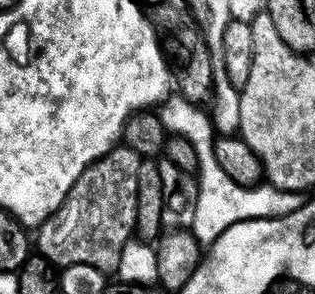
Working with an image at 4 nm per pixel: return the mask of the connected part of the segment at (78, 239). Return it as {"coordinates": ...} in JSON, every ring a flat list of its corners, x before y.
{"coordinates":[[116,148,107,158,90,166,66,198,61,208,40,227,36,234,36,246,41,257,47,258,51,266,65,268,76,264,88,264,100,268,108,276,120,268,120,256,132,241,138,225,138,181,144,158,129,148]]}

